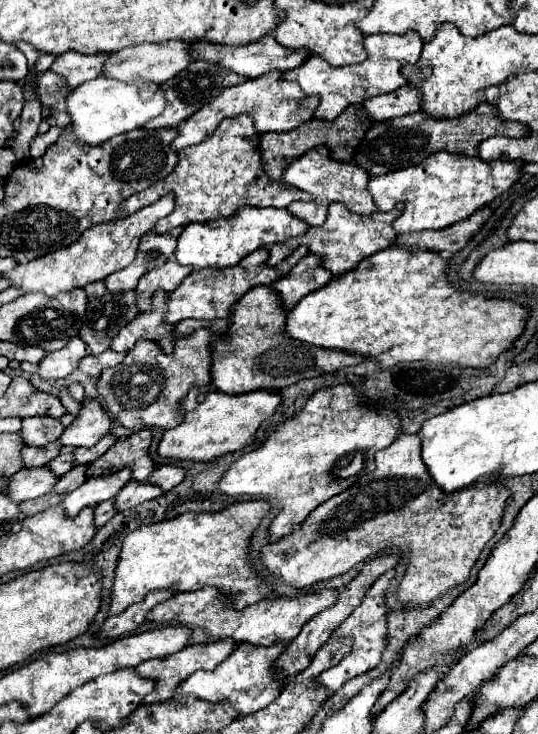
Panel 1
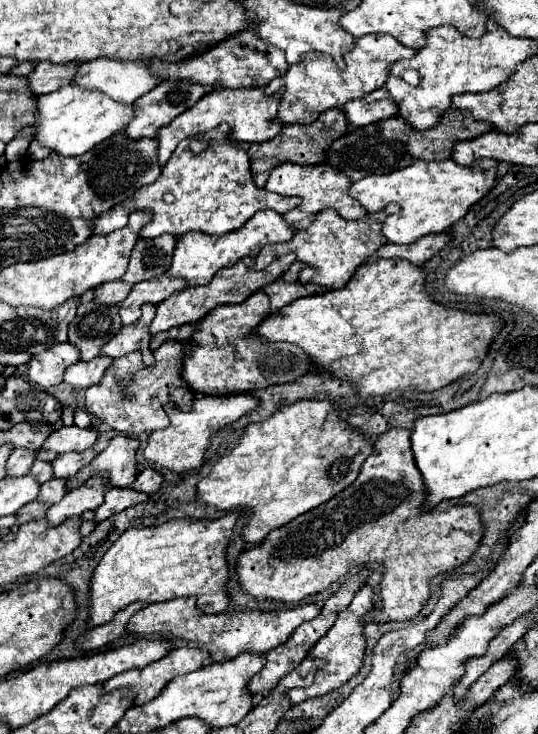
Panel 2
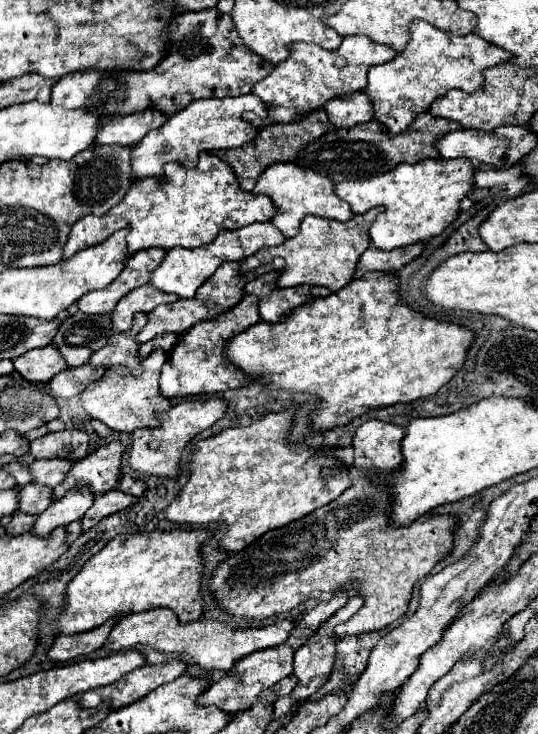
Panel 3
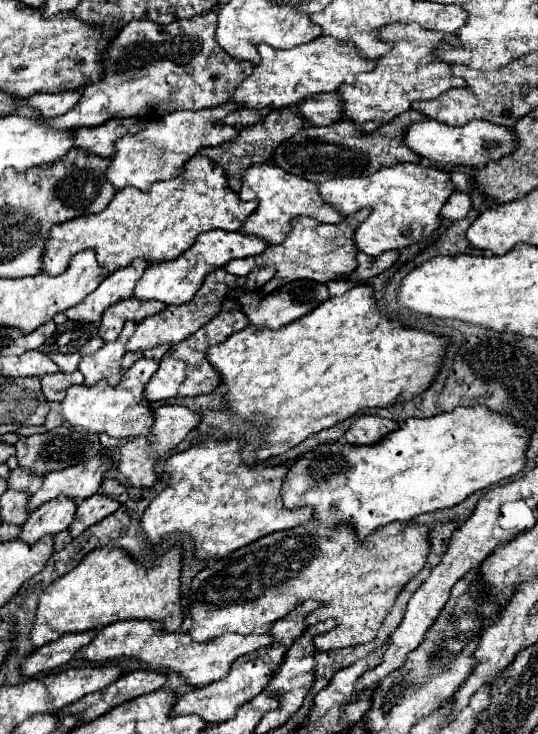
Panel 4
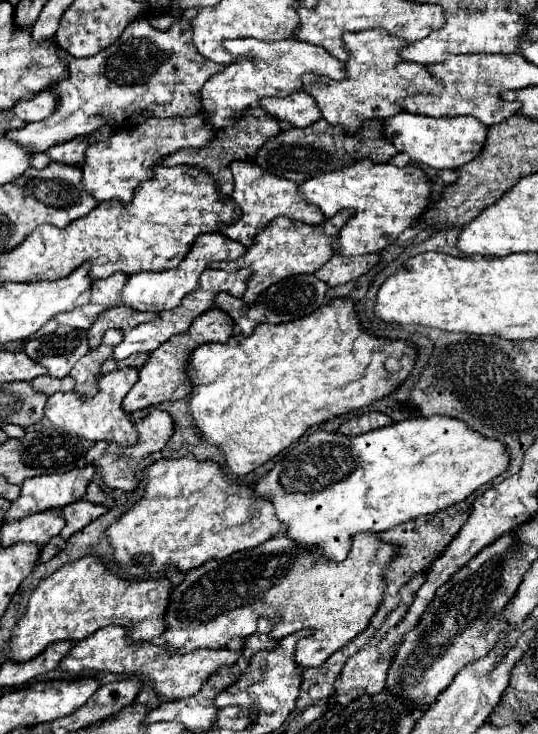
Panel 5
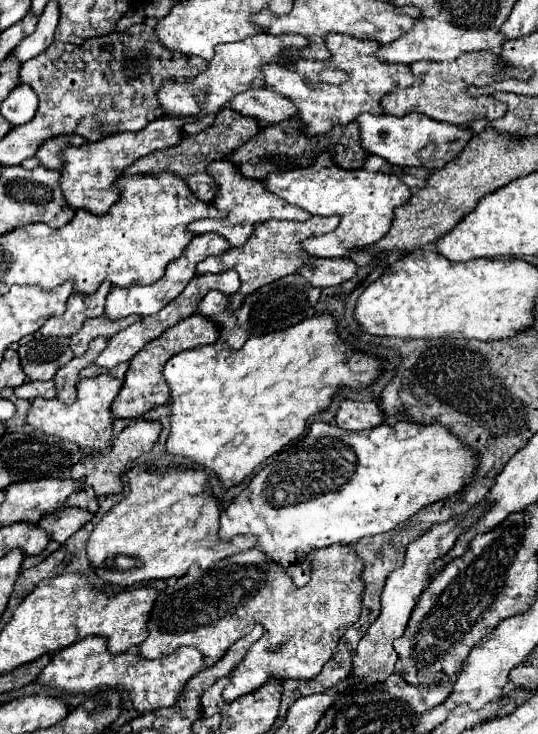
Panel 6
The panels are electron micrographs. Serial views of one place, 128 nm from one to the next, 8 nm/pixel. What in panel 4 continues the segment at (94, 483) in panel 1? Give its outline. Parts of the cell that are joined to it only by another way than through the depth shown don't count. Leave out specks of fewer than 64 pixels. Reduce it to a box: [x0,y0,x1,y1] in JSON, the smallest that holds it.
[20,496,76,544]

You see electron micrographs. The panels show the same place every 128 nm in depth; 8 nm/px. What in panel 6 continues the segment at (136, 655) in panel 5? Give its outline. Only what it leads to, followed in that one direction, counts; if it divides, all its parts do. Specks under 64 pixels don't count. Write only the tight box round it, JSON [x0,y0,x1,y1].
[38,636,204,712]

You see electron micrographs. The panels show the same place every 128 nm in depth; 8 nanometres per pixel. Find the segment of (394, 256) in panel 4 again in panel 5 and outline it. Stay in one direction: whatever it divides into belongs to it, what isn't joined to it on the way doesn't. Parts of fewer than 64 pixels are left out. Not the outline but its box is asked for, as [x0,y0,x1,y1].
[316,254,380,286]

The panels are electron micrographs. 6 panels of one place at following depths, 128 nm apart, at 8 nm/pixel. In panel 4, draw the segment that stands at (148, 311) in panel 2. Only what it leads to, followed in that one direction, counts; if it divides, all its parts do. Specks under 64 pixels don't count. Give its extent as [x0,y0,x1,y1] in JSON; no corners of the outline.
[78,320,136,386]

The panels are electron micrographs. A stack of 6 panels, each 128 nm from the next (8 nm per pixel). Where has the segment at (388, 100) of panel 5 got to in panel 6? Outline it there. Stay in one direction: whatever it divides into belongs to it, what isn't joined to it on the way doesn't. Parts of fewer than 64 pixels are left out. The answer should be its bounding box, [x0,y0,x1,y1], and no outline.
[264,34,418,136]

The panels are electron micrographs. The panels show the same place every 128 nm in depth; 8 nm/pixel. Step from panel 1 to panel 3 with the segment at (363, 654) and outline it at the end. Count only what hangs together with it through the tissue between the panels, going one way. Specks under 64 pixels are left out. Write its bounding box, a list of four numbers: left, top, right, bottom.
[292,596,364,704]

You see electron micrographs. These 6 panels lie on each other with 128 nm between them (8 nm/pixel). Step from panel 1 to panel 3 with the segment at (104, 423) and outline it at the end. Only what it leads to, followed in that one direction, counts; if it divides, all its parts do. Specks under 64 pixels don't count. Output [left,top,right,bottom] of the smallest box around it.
[30,430,88,460]

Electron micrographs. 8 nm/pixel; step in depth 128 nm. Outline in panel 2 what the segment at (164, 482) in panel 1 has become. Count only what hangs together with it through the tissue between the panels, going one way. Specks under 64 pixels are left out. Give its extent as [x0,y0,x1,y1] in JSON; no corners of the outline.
[132,470,164,494]

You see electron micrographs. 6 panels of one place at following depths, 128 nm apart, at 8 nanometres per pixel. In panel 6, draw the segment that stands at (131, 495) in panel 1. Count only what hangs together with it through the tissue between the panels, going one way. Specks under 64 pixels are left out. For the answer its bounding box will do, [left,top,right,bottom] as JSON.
[38,506,94,544]

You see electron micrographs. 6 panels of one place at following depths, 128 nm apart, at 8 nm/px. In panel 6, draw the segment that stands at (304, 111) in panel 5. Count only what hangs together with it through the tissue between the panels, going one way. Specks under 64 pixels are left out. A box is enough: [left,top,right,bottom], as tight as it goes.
[228,88,296,126]

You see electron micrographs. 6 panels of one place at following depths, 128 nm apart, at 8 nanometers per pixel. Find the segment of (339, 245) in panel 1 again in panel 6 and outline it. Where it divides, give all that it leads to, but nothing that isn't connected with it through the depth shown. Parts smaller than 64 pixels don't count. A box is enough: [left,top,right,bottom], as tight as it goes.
[198,216,340,310]

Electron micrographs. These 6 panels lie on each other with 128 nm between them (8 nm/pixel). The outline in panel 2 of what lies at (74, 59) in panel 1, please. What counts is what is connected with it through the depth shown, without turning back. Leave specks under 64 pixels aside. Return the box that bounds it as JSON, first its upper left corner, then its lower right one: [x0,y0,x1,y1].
[28,60,78,96]

